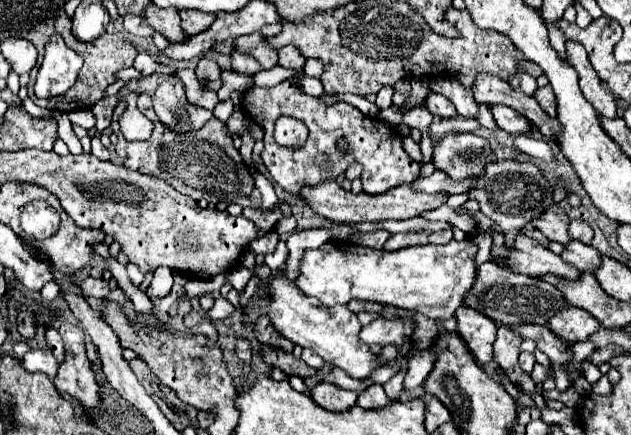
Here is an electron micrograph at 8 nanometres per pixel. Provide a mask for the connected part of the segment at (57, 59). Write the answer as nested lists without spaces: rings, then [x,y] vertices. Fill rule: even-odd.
[[[51,35],[45,45],[45,59],[37,75],[35,95],[41,99],[57,97],[71,89],[83,67],[83,59],[65,45],[61,35]]]

